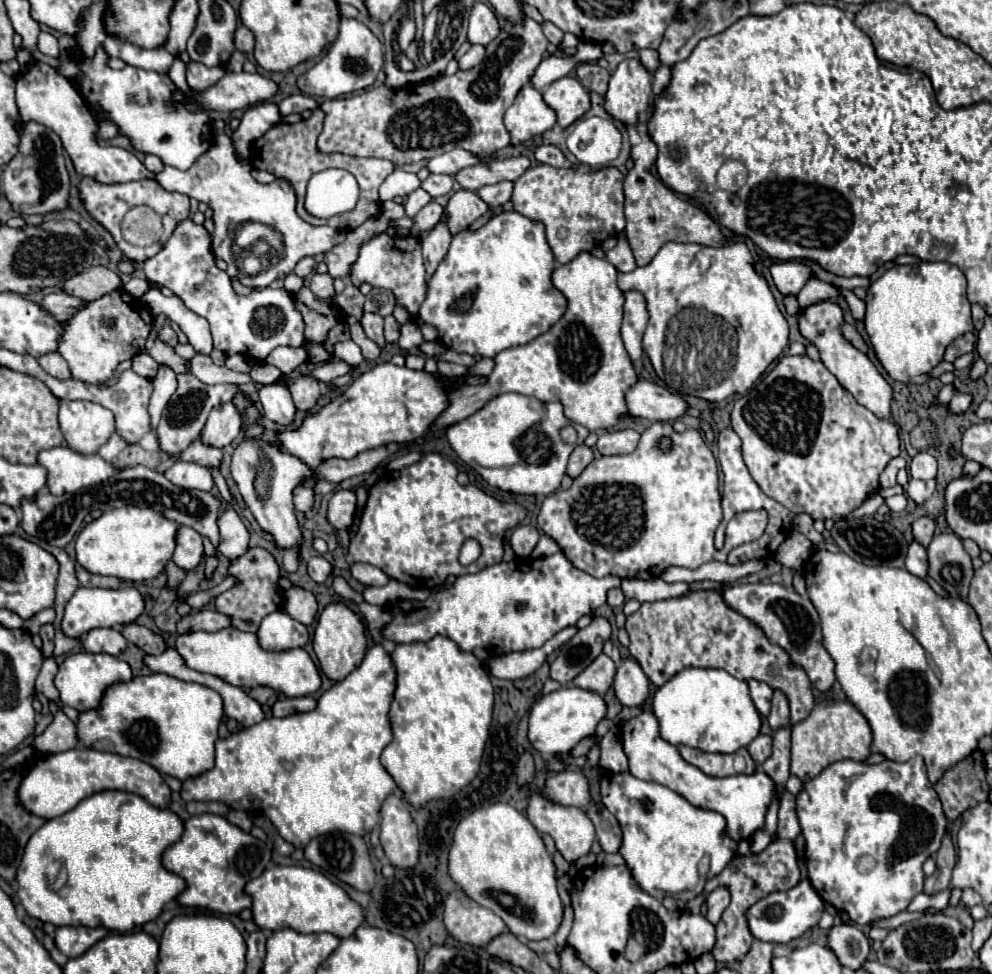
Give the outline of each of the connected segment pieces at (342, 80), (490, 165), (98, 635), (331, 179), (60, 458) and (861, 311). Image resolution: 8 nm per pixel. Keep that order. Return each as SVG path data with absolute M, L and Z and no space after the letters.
M341 18L339 36L335 38L333 48L307 74L299 76L297 86L307 96L337 98L337 96L343 96L349 92L369 88L375 82L381 66L383 66L383 44L379 42L379 38L359 20Z
M525 156L505 158L505 160L489 160L485 164L469 166L453 174L453 180L459 182L467 190L479 190L487 184L497 184L501 180L517 180L529 168L529 160Z
M93 628L81 638L81 644L87 652L105 652L111 656L119 656L125 650L127 640L117 628Z
M323 170L311 176L305 208L317 218L331 218L351 212L359 200L355 176L347 170Z
M69 446L43 450L39 454L39 464L49 472L47 488L55 496L99 484L119 472L119 468L103 460L99 454L79 454Z
M839 289L842 296L845 296L845 300L847 300L847 304L849 304L849 308L851 308L851 314L853 314L853 318L857 320L857 322L861 322L863 318L865 318L865 302L861 300L861 298L857 298L851 290L847 289Z

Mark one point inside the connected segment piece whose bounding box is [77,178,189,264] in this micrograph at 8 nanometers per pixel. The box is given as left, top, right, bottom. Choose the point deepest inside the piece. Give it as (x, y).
(107, 203)

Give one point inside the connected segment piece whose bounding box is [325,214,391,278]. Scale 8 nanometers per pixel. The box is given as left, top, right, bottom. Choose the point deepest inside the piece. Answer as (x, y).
(339, 260)

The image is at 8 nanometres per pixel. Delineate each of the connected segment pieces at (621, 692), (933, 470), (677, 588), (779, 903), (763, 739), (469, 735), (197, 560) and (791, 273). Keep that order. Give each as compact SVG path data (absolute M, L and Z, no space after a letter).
M623 660L615 674L615 696L623 706L641 708L649 698L649 678L635 660Z
M919 452L909 466L909 476L919 480L931 480L937 476L937 460L929 452Z
M625 578L621 582L621 590L625 592L625 598L635 598L639 602L655 602L655 600L667 600L667 598L683 596L689 592L689 586L685 582L667 584L661 578L653 578L653 580Z
M805 879L791 890L773 892L773 894L761 898L759 902L755 902L747 912L747 920L749 920L751 934L757 940L773 942L773 944L787 944L799 936L803 936L809 928L813 928L819 922L823 911L824 902L821 900L821 896L815 892L810 881Z
M759 734L749 746L747 746L751 758L757 762L757 764L763 764L769 756L771 756L771 736L763 736Z
M435 636L423 644L397 644L391 658L397 668L395 704L391 706L393 740L383 750L381 764L403 790L407 802L413 808L423 808L435 800L451 798L479 774L493 716L493 684L485 664L473 654L459 652L457 644L447 636Z
M181 526L177 532L177 548L173 554L173 562L185 570L193 572L203 560L203 536L189 526Z
M775 262L769 266L771 278L783 296L795 296L803 284L813 276L811 270L801 262Z

